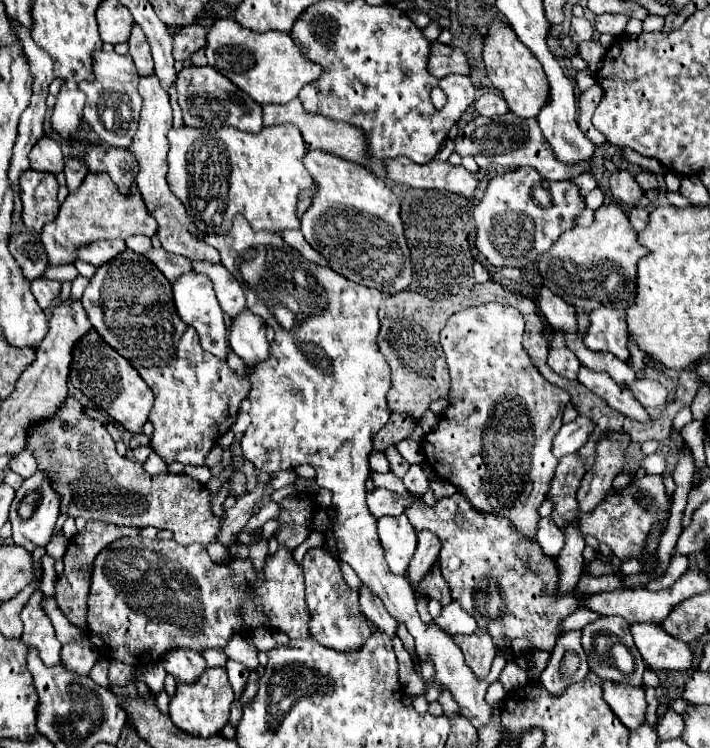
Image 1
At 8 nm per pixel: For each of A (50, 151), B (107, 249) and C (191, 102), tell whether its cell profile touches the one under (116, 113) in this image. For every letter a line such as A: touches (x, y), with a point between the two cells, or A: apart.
A: apart
B: apart
C: apart

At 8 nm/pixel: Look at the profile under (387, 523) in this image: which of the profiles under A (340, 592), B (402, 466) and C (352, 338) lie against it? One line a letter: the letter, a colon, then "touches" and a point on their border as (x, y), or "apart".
A: apart
B: apart
C: touches (383, 552)

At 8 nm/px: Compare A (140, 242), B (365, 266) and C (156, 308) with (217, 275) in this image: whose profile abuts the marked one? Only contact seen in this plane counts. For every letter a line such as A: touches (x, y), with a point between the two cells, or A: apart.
A: apart
B: apart
C: apart

